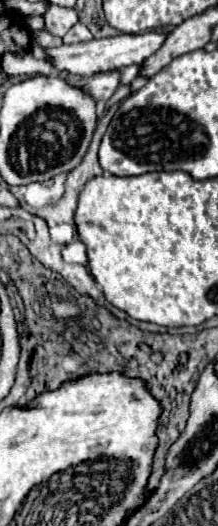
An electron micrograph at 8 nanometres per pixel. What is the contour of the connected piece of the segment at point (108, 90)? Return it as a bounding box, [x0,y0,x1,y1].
[59,69,121,101]

